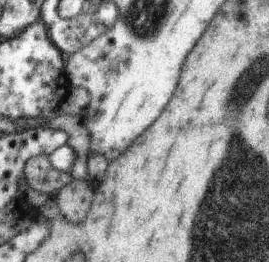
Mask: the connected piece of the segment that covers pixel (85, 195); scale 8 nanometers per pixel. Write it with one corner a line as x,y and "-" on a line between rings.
87,179
68,180
55,196
60,214
70,222
84,220
93,197
93,188

